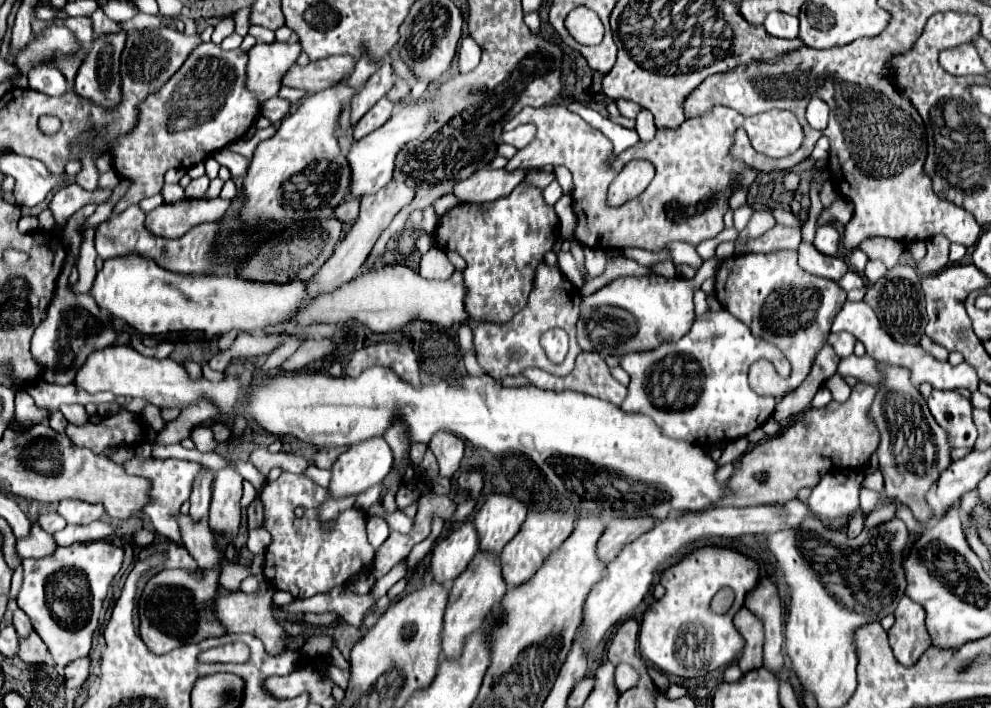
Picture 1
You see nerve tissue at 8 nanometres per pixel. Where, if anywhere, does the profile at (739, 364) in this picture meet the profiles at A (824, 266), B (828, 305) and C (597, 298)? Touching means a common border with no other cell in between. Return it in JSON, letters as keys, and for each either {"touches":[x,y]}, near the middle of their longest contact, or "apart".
{"A":"apart","B":{"touches":[760,337]},"C":{"touches":[661,342]}}

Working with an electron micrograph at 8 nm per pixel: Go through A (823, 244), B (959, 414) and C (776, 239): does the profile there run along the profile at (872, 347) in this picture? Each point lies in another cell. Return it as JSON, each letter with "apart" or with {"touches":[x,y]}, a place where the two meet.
{"A":"apart","B":{"touches":[944,389]},"C":"apart"}

